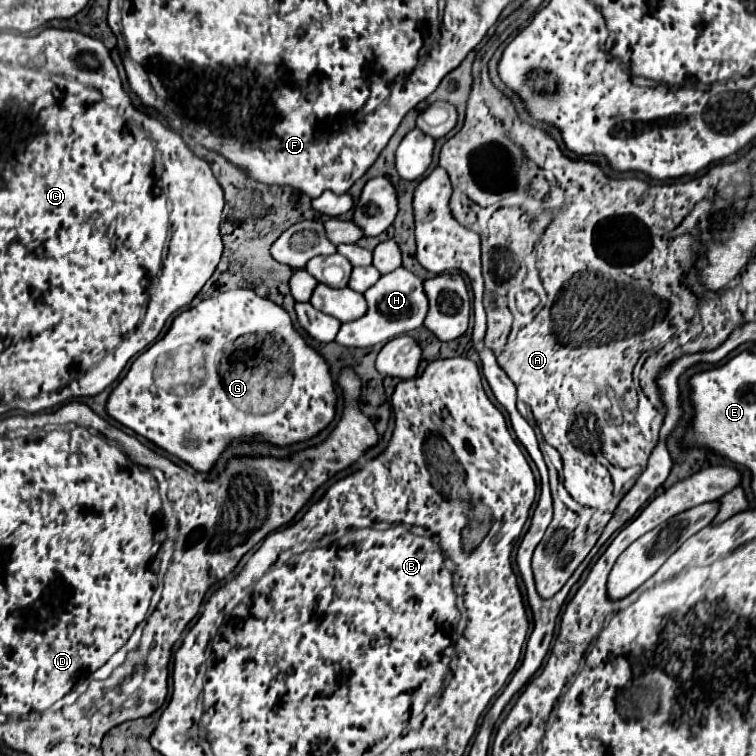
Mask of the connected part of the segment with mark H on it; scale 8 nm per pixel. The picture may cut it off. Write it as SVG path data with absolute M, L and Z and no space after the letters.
M399 267L387 275L381 275L379 281L369 287L365 293L367 299L367 313L357 319L355 323L341 325L335 341L345 347L371 347L377 343L391 341L393 337L413 331L423 325L423 319L427 315L427 297L423 293L423 281L415 277L405 267Z

